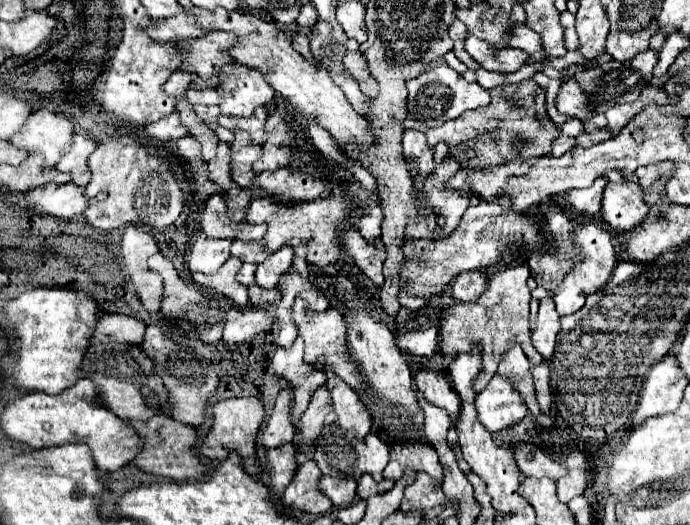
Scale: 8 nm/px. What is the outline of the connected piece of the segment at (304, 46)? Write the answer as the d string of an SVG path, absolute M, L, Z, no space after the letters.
M298 33L294 39L292 39L292 47L294 49L298 49L298 53L306 59L306 61L310 61L310 49L308 49L308 37L304 35L304 33Z

